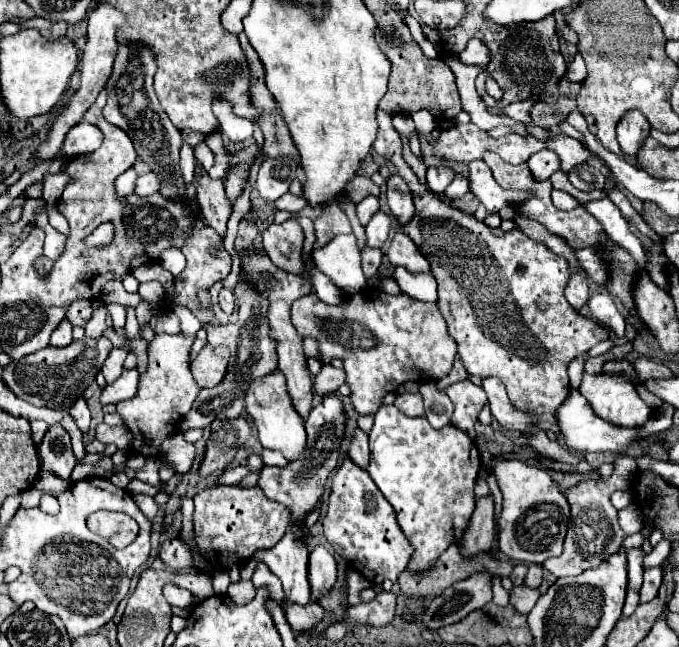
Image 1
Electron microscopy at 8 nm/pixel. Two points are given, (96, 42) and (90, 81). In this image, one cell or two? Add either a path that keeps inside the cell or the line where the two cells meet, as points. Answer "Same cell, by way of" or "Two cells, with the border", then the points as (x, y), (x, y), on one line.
Same cell, by way of (89, 62)

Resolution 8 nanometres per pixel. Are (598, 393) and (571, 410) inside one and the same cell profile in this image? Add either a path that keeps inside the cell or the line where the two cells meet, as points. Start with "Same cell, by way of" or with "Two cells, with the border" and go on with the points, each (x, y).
Two cells, with the border (579, 390), (584, 399), (587, 399), (587, 402), (591, 405), (592, 411), (599, 418), (612, 422), (612, 425), (640, 427)

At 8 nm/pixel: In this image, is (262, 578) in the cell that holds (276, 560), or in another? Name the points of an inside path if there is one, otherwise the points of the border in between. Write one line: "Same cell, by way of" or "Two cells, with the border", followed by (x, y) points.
Two cells, with the border (256, 562), (264, 562), (271, 569), (271, 572), (275, 574), (276, 577), (279, 577), (280, 583), (284, 590), (283, 602)

